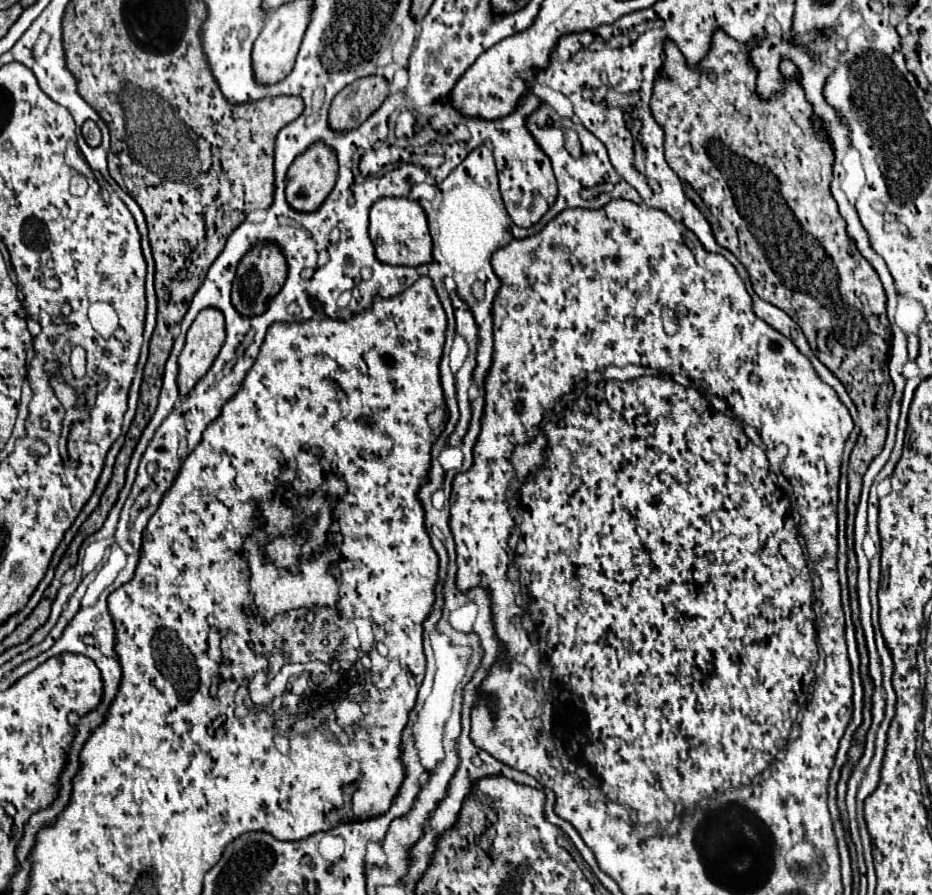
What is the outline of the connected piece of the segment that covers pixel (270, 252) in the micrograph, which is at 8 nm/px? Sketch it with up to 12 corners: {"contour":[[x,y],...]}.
{"contour":[[256,243],[238,263],[234,307],[264,313],[282,289],[286,257]]}

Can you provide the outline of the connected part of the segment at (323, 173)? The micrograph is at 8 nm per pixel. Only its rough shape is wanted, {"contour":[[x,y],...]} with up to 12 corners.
{"contour":[[316,141],[290,165],[286,199],[314,211],[338,179],[336,151]]}

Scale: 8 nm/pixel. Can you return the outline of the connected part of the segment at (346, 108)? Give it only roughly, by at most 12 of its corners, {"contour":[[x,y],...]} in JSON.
{"contour":[[386,77],[352,81],[330,105],[334,129],[354,129],[382,105]]}

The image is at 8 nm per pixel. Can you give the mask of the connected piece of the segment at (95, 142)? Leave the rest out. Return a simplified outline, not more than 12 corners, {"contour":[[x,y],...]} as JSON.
{"contour":[[94,121],[82,125],[82,135],[90,147],[102,143],[100,129]]}

